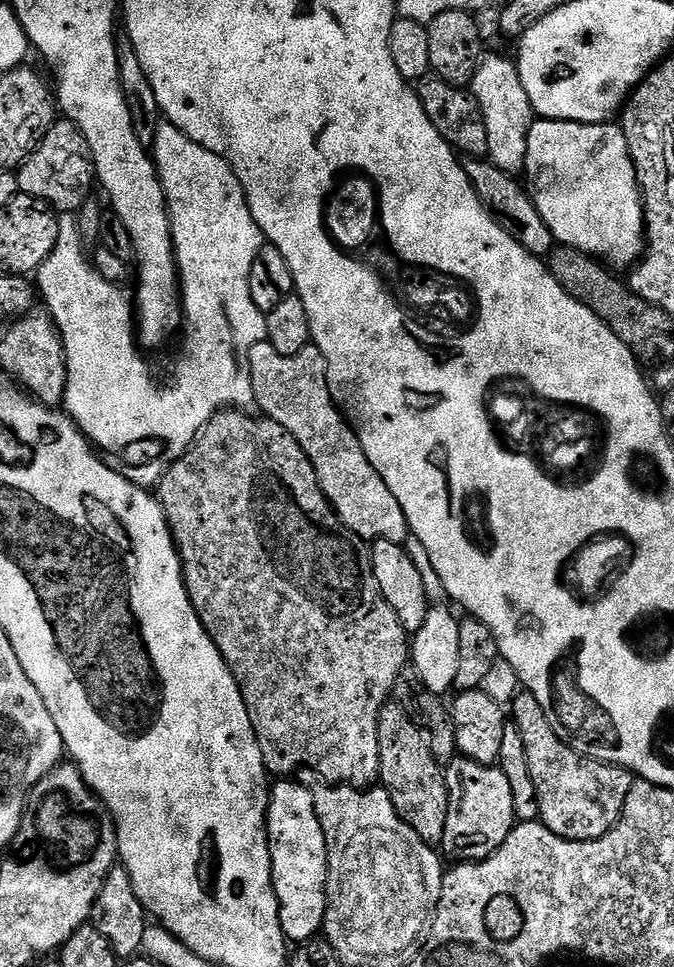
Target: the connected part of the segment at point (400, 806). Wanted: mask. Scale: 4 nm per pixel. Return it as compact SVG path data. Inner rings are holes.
M395 702L385 703L380 709L378 718L378 746L380 747L380 774L379 783L385 792L390 794L390 798L398 813L410 827L416 831L418 838L422 838L426 843L436 846L445 839L446 836L446 814L448 813L448 782L446 772L443 767L436 765L436 756L432 753L430 745L424 741L424 736L420 733L420 728L411 720L409 709Z

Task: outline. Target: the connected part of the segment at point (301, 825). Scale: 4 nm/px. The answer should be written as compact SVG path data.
M292 778L277 779L270 788L266 827L272 859L272 889L278 898L284 935L292 942L319 937L328 905L328 847L316 813L314 792L295 784Z

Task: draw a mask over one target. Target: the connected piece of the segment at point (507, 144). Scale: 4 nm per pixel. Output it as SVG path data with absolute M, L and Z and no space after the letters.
M485 55L474 74L470 92L486 122L487 159L503 172L523 173L528 149L528 135L534 123L534 113L530 98L526 94L526 86L522 86L519 67L513 61L511 64L504 56Z

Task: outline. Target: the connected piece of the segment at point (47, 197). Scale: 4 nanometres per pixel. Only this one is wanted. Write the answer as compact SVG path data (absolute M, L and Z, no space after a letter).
M67 118L57 119L43 140L36 145L28 159L18 169L20 192L25 197L39 202L60 214L76 214L89 203L92 184L97 183L96 167L92 165L90 146L78 130L78 126Z

